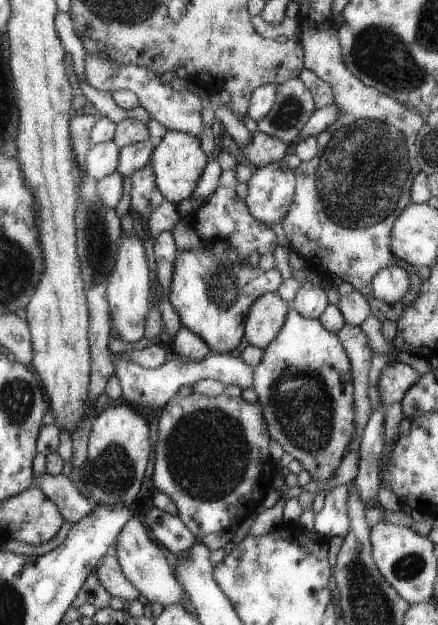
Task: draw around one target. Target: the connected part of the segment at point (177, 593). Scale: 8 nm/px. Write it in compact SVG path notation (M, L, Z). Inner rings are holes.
M133 515L118 533L117 540L113 545L112 553L117 558L123 575L134 585L141 595L141 599L149 604L160 603L163 608L179 603L188 606L187 594L183 590L182 584L177 582L176 577L167 566L163 550L159 549L158 544L151 542L147 535L147 528L141 524L142 522L140 517Z

